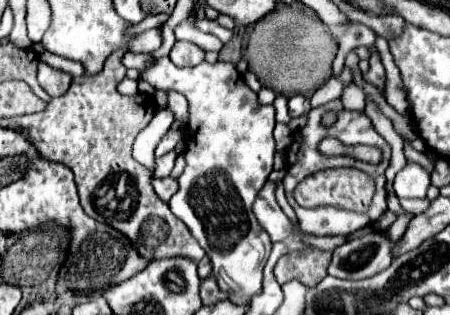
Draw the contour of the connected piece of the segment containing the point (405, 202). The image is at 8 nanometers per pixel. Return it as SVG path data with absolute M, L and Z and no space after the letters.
M399 199L399 203L401 203L401 207L403 207L405 211L411 211L411 213L415 213L415 215L429 205L427 199Z

